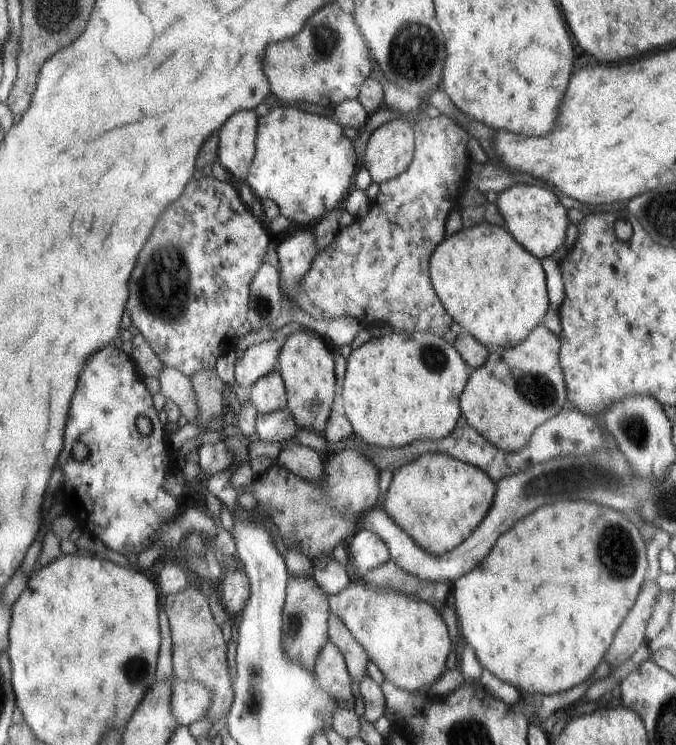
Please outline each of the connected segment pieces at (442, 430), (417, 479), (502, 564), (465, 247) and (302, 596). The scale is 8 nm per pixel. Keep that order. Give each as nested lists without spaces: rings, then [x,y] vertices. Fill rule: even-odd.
[[[393,330],[391,334],[374,338],[354,350],[341,391],[345,400],[343,410],[354,426],[355,435],[369,445],[390,449],[403,448],[425,439],[441,440],[453,434],[460,424],[461,398],[468,382],[468,364],[446,338],[426,330]]]
[[[429,453],[400,468],[393,478],[383,506],[430,554],[443,556],[467,542],[483,523],[495,501],[494,482],[480,470],[445,453]]]
[[[587,498],[554,502],[538,508],[528,518],[516,522],[516,526],[512,526],[510,532],[504,534],[495,543],[491,554],[488,554],[488,557],[484,558],[475,570],[468,572],[455,583],[454,595],[457,600],[459,630],[462,637],[465,638],[465,644],[474,650],[482,668],[520,691],[522,697],[533,696],[534,698],[535,696],[560,694],[582,684],[602,669],[604,658],[612,646],[614,636],[636,603],[636,598],[647,577],[647,545],[642,540],[642,535],[636,526],[627,519],[625,514],[610,510],[609,507],[602,508],[602,505],[594,504]]]
[[[476,224],[446,238],[432,260],[431,278],[452,317],[484,347],[520,345],[548,312],[546,276],[541,261],[494,224]]]
[[[291,576],[285,610],[284,648],[294,662],[300,662],[304,668],[312,670],[312,674],[317,674],[318,658],[331,642],[329,624],[332,614],[331,596],[322,589],[315,576]]]

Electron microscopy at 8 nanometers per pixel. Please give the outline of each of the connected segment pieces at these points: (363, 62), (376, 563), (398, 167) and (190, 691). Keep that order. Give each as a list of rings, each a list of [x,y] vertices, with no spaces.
[[[334,2],[308,22],[304,34],[268,48],[266,70],[274,88],[273,94],[290,106],[296,106],[296,102],[309,102],[331,109],[348,99],[359,99],[360,88],[374,75],[372,54],[368,48],[354,16]]]
[[[367,529],[360,531],[351,539],[348,548],[351,566],[363,577],[393,560],[390,554],[391,547],[375,531]]]
[[[398,117],[372,133],[366,154],[366,168],[373,180],[382,186],[408,173],[415,162],[416,152],[414,125]]]
[[[174,680],[174,698],[172,698],[172,712],[181,725],[189,726],[194,722],[206,719],[212,708],[214,692],[202,682],[185,682]]]

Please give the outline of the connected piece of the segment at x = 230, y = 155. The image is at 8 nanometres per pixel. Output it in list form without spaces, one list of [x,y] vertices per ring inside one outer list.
[[[240,112],[236,114],[236,118],[232,118],[232,122],[228,122],[228,126],[224,126],[224,130],[220,132],[221,148],[220,161],[228,171],[230,176],[236,176],[240,180],[247,182],[253,163],[256,159],[257,143],[259,138],[259,117],[256,112]]]

